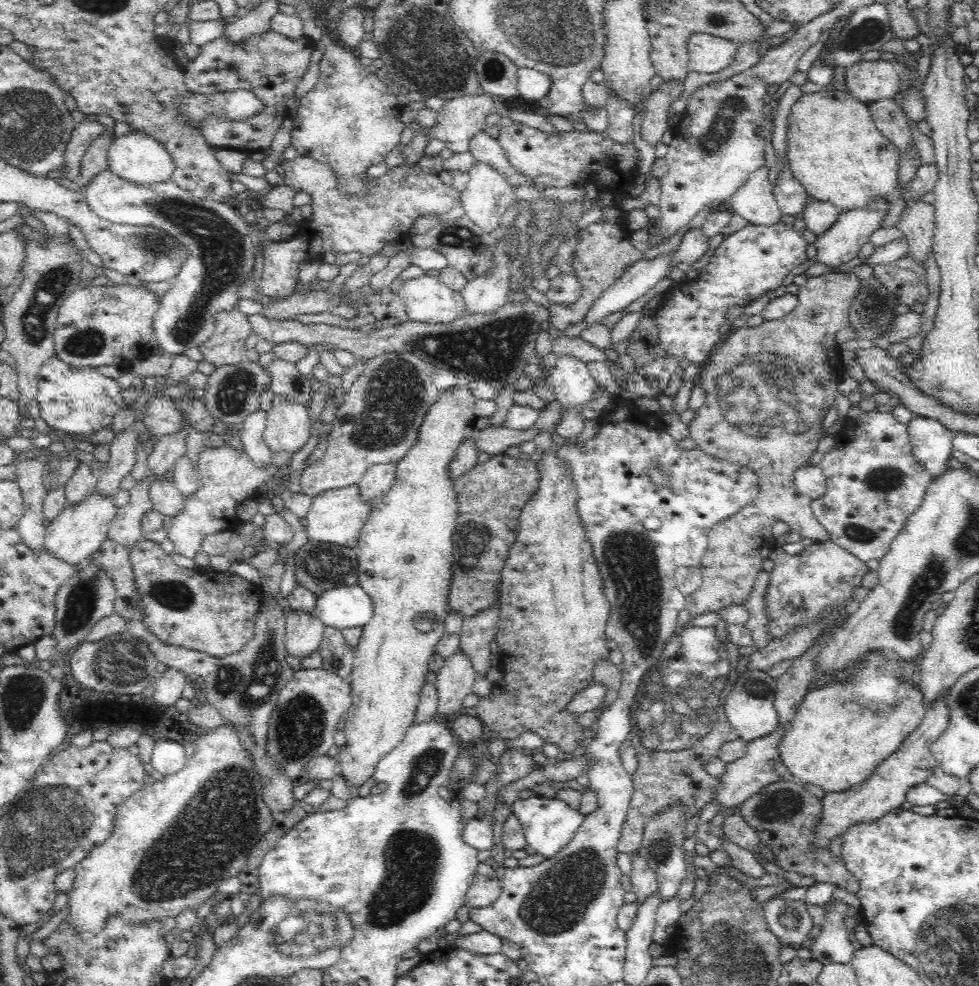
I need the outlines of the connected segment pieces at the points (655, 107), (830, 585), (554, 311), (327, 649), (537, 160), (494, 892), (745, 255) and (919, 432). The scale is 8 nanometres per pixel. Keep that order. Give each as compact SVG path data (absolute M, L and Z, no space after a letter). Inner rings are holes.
M683 81L663 82L658 89L650 91L644 102L646 109L641 124L640 134L644 142L656 145L662 140L662 135L668 126L668 115L672 103L684 90Z
M830 540L814 542L794 556L784 552L782 545L776 544L769 558L773 560L774 568L766 588L766 615L768 634L772 639L791 633L796 627L807 627L830 611L841 609L847 598L852 597L852 589L860 586L868 571L862 559Z
M621 220L617 222L601 222L586 226L579 231L578 245L575 247L574 260L572 260L572 269L577 273L577 278L582 284L580 297L576 302L569 305L560 305L550 302L550 318L547 325L565 332L565 330L574 323L579 323L593 305L593 302L600 298L602 294L611 288L616 280L621 277L623 270L633 266L634 263L642 259L643 252L636 250L630 243L630 233L623 226Z
M324 627L318 652L323 658L324 668L335 671L343 679L351 678L353 669L353 648L347 644L343 632L336 627Z
M511 122L507 124L506 127L502 127L499 132L499 136L496 139L499 142L499 145L502 147L502 151L506 153L506 160L508 160L508 163L512 165L512 167L516 168L516 171L524 174L524 176L528 177L530 181L537 183L537 184L544 184L547 186L556 186L558 188L564 188L564 186L576 186L578 182L580 182L580 173L582 171L586 171L588 175L589 182L592 182L596 185L596 188L598 190L602 190L604 192L610 193L614 196L614 198L618 199L618 204L616 206L619 207L619 202L622 201L623 198L626 198L625 194L623 192L625 191L625 188L631 183L631 180L634 178L634 176L637 174L636 170L636 162L640 160L640 153L639 151L634 148L634 145L632 142L629 144L618 144L617 142L614 142L610 136L608 136L608 133L606 131L604 132L594 132L594 131L576 131L571 130L569 132L559 132L558 135L556 134L546 134L543 131L540 131L539 129L535 129L533 127L528 127L527 125L524 125L522 123L516 123Z
M479 863L464 897L465 905L474 908L490 906L501 893L501 878L496 877L495 867Z
M775 223L770 226L749 224L746 228L738 230L729 236L714 250L715 254L710 262L699 272L698 278L693 282L675 282L674 287L662 294L662 301L652 314L652 319L658 325L658 338L660 346L676 358L696 365L704 364L711 356L714 346L718 345L722 334L718 332L720 325L725 322L727 308L736 304L744 305L759 297L765 297L768 291L775 290L783 284L783 280L793 269L802 265L807 259L807 242L802 238L794 225Z
M912 415L907 426L911 449L919 465L933 479L944 476L952 458L953 431L939 420L918 415Z

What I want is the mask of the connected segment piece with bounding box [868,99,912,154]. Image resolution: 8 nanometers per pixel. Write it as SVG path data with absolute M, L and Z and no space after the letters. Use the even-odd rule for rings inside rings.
M880 99L869 103L868 108L878 130L898 147L899 154L911 147L912 135L907 116L898 100Z

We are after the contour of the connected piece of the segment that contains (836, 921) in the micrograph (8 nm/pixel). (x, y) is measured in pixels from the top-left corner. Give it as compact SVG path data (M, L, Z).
M831 898L832 906L824 917L820 935L814 938L809 948L811 958L818 960L824 966L826 964L851 963L854 947L848 939L849 931L844 925L844 914L850 910L850 906L840 899Z

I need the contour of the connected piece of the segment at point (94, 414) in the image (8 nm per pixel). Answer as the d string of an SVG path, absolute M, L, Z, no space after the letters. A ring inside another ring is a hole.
M56 357L50 358L39 370L38 392L36 402L39 404L39 416L54 430L62 430L67 434L90 435L101 428L111 426L112 419L120 411L126 410L122 389L114 379L105 377L94 367L72 368Z

